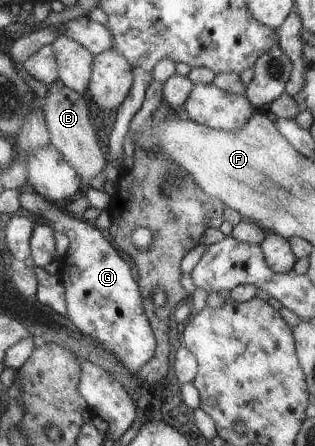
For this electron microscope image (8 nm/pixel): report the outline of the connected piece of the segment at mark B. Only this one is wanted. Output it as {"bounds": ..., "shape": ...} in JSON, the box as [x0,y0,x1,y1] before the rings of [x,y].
{"bounds":[41,79,109,182],"shape":[[[61,79],[47,85],[48,91],[42,99],[41,109],[44,112],[46,123],[50,132],[50,144],[53,145],[64,158],[68,160],[81,178],[92,182],[93,178],[102,170],[107,170],[109,162],[101,152],[97,136],[89,120],[89,108],[82,94],[72,91],[65,86]]]}

